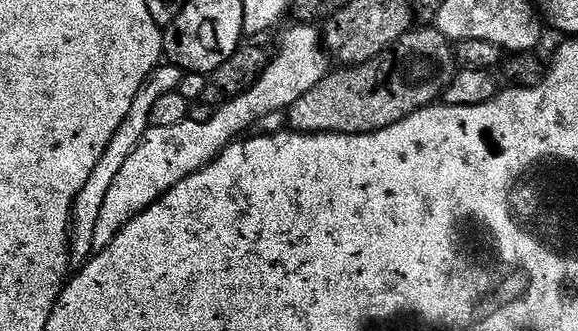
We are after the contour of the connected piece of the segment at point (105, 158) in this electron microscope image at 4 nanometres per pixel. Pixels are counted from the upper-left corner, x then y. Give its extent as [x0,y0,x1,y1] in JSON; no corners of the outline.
[70,62,186,265]

